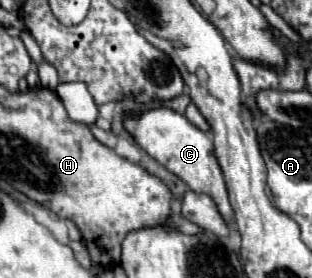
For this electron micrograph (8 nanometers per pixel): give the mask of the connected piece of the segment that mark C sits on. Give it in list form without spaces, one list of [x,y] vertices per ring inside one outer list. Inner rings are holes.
[[[153,108],[143,112],[127,112],[123,116],[125,130],[135,138],[135,142],[159,164],[163,164],[169,172],[179,176],[193,192],[209,194],[215,202],[219,212],[227,222],[231,222],[231,204],[227,198],[227,188],[223,182],[221,168],[213,154],[211,136],[199,128],[195,128],[183,114],[171,108]]]

